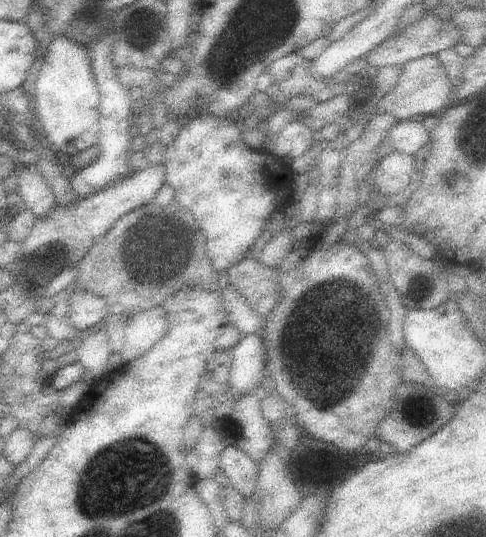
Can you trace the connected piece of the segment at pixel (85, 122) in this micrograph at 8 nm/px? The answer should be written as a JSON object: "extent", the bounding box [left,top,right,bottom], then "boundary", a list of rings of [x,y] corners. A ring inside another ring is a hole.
{"extent":[33,36,99,158],"boundary":[[[55,36],[45,50],[40,69],[33,86],[36,112],[49,144],[64,158],[73,156],[87,147],[97,145],[99,138],[99,92],[93,78],[91,59],[85,46]]]}

